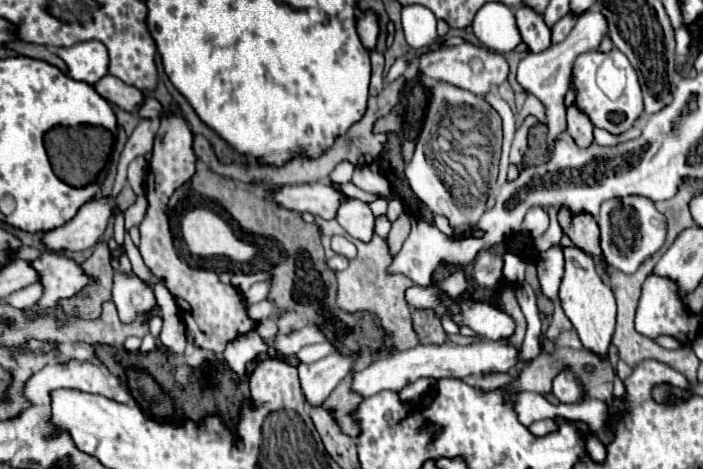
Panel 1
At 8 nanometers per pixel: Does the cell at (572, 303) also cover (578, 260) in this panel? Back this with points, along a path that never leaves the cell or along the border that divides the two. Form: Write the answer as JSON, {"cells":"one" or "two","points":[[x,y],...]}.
{"cells":"one","points":[[591,269]]}

